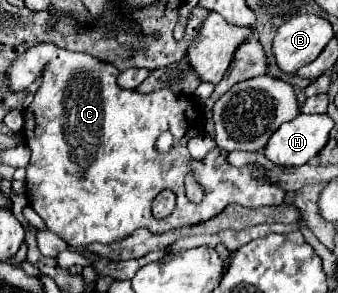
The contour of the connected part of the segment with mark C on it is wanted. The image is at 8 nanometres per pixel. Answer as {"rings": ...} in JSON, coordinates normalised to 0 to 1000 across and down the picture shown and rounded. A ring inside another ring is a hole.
{"rings":[[[178,184],[178,198],[154,198],[136,218],[124,294],[112,300],[101,348],[71,375],[71,464],[77,491],[95,512],[89,560],[77,573],[77,669],[101,724],[130,751],[136,778],[166,792],[207,840],[260,840],[278,826],[331,833],[373,805],[385,805],[402,778],[438,778],[450,799],[479,799],[515,778],[538,778],[556,765],[604,758],[639,730],[651,730],[675,696],[710,696],[728,710],[769,703],[822,703],[840,689],[846,655],[822,648],[822,635],[799,635],[793,621],[763,621],[740,594],[746,567],[692,573],[669,553],[669,519],[639,505],[604,546],[580,553],[562,539],[550,485],[568,464],[604,451],[598,389],[586,362],[556,328],[509,321],[503,307],[467,307],[444,321],[408,321],[402,307],[361,307],[343,287],[349,239],[337,225],[314,225],[260,184]],[[503,444],[515,464],[509,505],[491,526],[462,512],[467,464]],[[550,587],[574,587],[586,621],[604,642],[604,683],[592,696],[568,696],[544,655],[544,601]],[[479,648],[509,648],[521,662],[521,717],[491,751],[456,751],[450,737],[450,683]]]}

